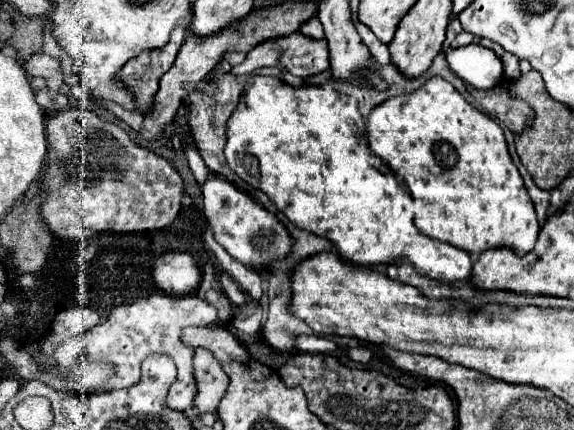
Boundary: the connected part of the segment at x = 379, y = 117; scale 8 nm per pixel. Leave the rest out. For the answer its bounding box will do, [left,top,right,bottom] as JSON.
[369,77,539,255]

